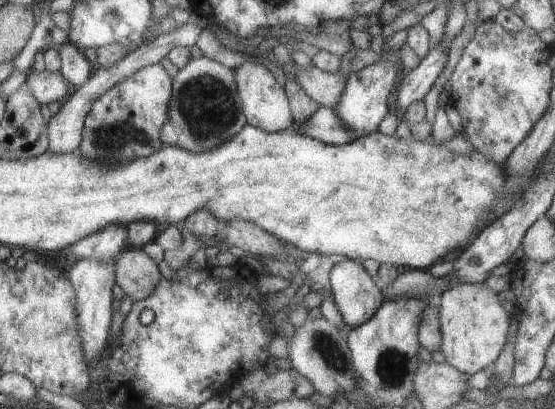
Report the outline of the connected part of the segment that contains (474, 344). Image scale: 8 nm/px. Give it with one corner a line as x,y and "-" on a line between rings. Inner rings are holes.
462,283
448,288
438,297
441,348
445,363
457,371
474,375
495,363
509,340
510,313
505,311
495,294
485,283

